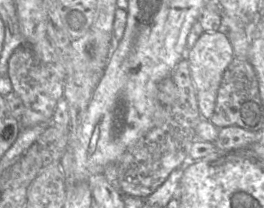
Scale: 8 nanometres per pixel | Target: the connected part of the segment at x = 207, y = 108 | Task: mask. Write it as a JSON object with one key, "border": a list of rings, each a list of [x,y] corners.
{"border":[[[204,32],[193,48],[187,50],[185,57],[188,59],[190,73],[196,88],[200,113],[202,118],[209,120],[214,113],[223,74],[235,57],[233,47],[223,32]]]}

